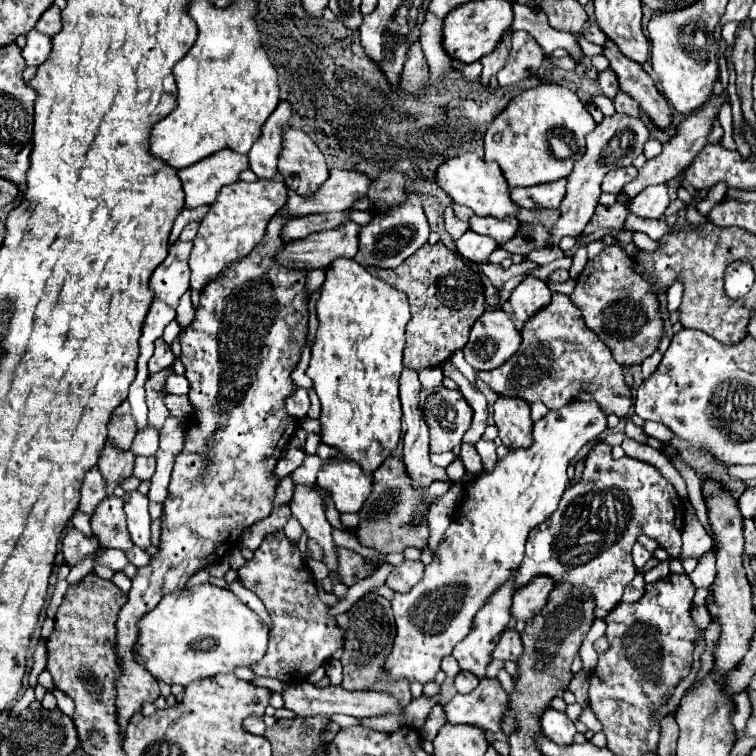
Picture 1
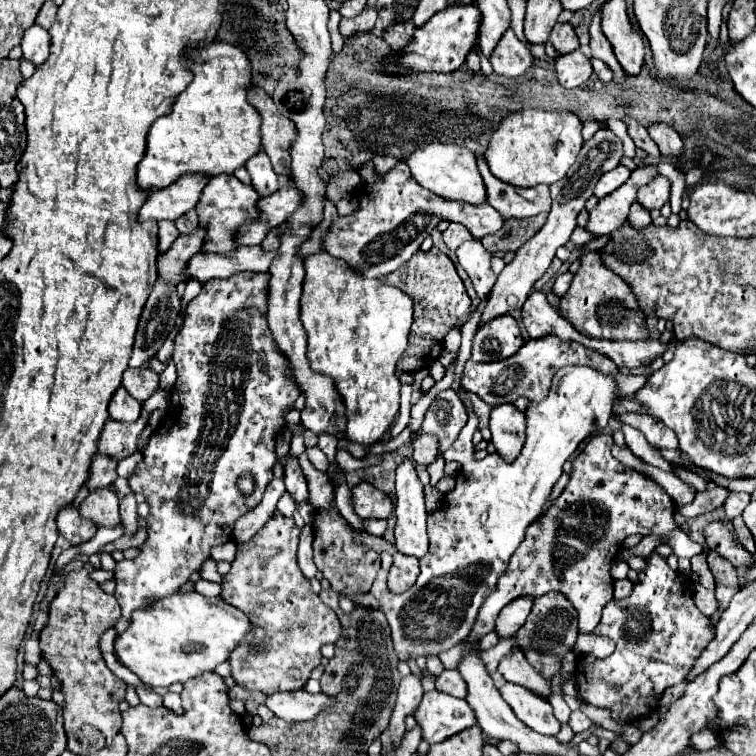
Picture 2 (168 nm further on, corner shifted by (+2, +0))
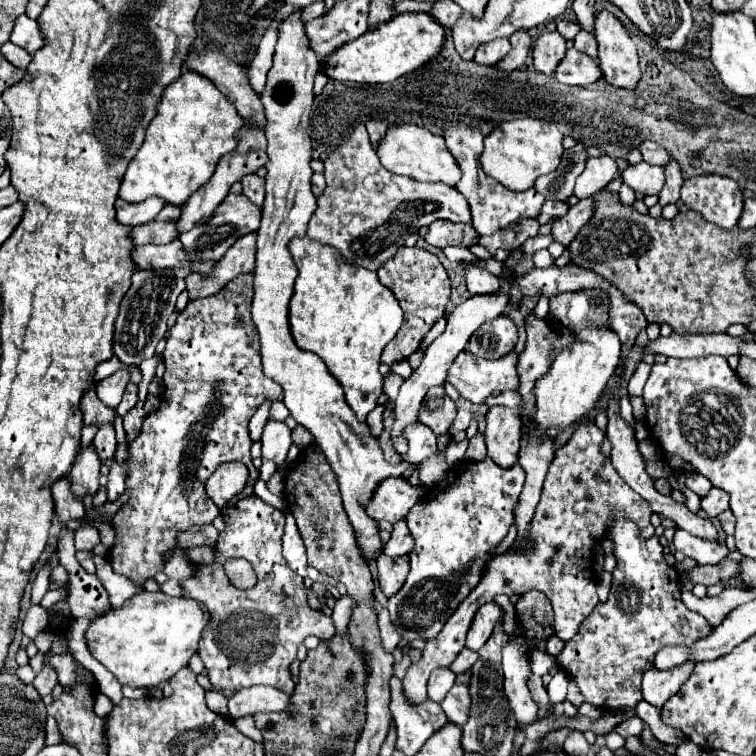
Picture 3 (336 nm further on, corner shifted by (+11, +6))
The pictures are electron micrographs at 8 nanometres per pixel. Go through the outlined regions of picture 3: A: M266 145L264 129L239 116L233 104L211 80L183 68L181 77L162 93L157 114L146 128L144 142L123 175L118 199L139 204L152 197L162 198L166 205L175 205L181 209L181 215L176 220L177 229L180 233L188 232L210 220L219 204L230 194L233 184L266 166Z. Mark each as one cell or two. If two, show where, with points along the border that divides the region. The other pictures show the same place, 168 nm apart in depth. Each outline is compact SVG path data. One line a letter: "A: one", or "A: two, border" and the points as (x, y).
A: two, border (244, 119), (236, 132), (234, 148), (218, 160), (207, 181), (186, 200), (181, 209)

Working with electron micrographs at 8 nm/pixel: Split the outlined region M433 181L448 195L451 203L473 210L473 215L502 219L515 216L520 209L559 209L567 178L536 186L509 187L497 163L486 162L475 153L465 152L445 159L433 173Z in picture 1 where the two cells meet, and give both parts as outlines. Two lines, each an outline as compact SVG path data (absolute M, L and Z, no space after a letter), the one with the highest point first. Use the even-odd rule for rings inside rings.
M465 152L448 157L433 173L433 181L448 195L451 203L473 210L473 215L502 219L509 215L515 216L520 211L520 207L513 205L509 198L508 182L497 163L486 162L475 153Z
M567 178L536 186L509 187L509 198L520 209L559 209Z

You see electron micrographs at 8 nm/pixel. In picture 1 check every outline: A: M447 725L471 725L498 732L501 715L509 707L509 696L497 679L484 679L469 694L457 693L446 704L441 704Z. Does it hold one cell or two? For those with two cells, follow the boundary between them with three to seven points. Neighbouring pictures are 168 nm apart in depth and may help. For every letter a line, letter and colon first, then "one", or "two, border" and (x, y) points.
A: one

